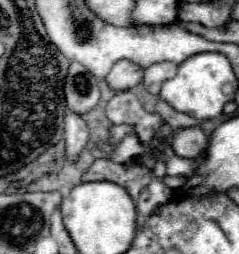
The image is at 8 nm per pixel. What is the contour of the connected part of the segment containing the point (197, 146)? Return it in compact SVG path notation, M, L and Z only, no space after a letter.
M199 126L177 130L173 134L173 150L181 158L199 158L207 146L207 134Z

